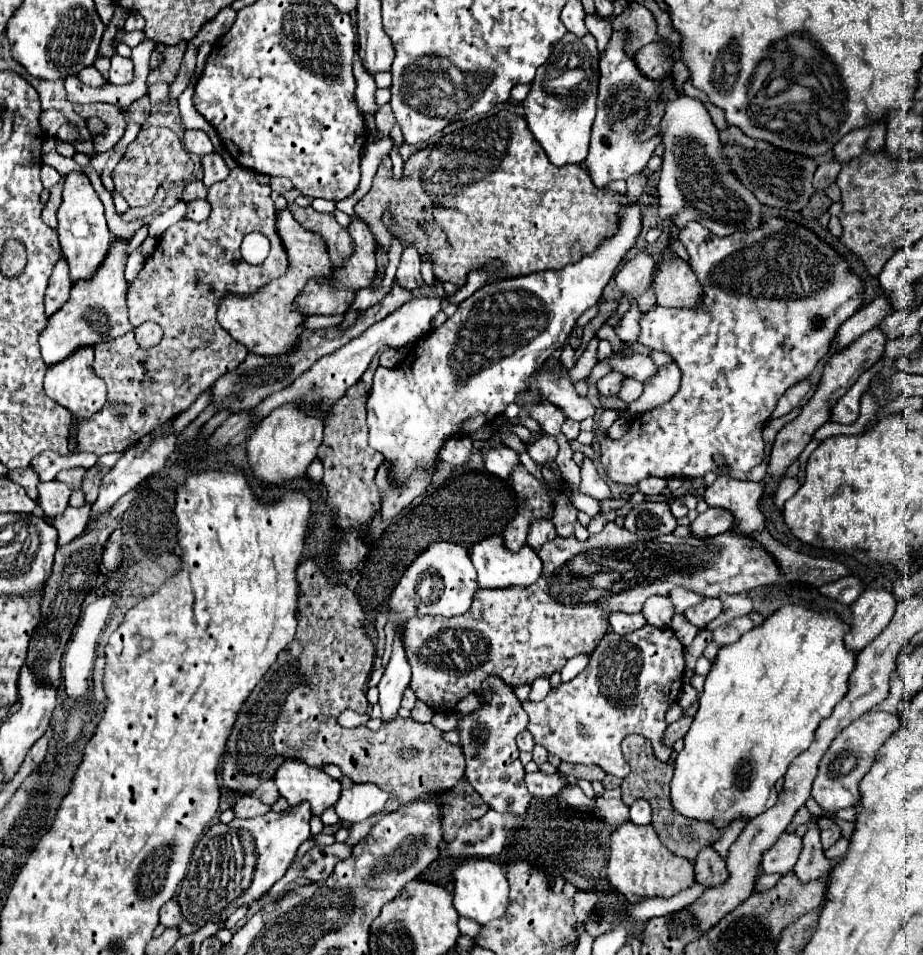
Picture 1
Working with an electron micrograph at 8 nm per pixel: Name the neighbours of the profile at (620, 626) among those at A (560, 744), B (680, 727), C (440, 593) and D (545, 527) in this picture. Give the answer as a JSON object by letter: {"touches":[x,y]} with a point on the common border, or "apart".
{"A":{"touches":[626,634]},"B":"apart","C":"apart","D":"apart"}

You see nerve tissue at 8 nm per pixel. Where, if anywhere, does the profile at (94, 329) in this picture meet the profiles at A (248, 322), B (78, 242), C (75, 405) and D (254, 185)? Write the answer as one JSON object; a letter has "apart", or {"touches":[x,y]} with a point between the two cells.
{"A":"apart","B":{"touches":[98,266]},"C":{"touches":[71,353]},"D":{"touches":[126,307]}}

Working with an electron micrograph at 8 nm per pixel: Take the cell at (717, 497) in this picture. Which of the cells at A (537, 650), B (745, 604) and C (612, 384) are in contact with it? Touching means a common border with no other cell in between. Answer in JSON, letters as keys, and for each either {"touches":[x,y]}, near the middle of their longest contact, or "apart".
{"A":{"touches":[742,536]},"B":"apart","C":"apart"}

